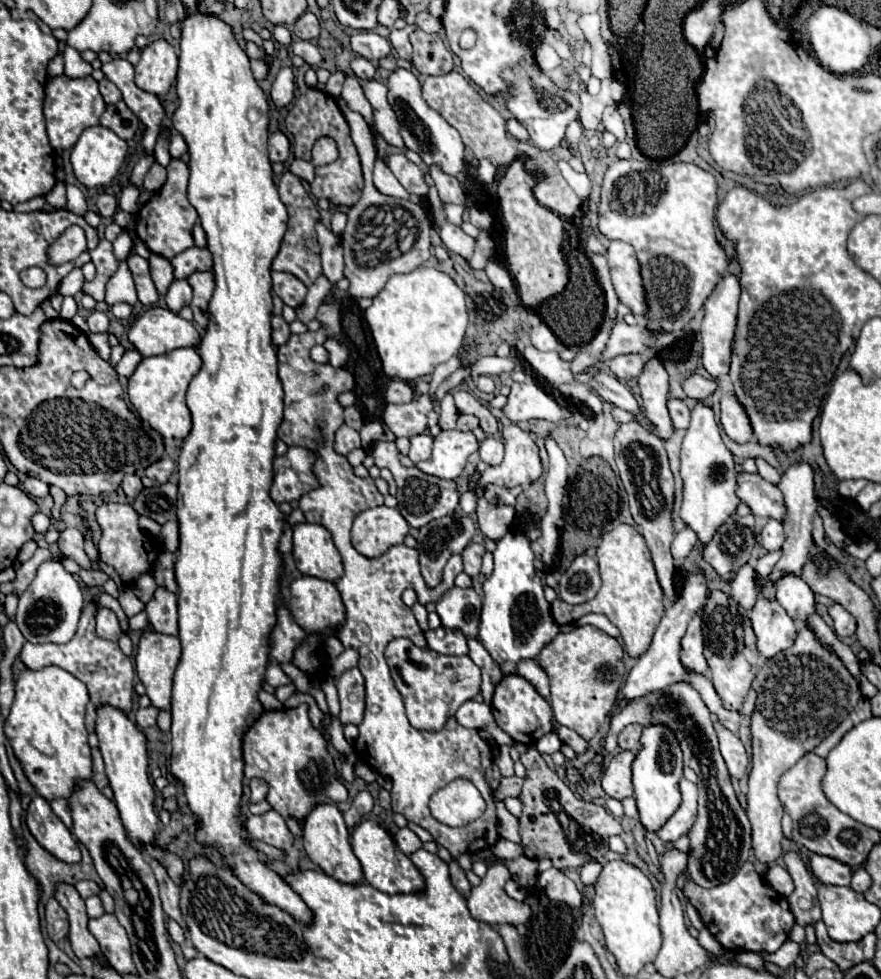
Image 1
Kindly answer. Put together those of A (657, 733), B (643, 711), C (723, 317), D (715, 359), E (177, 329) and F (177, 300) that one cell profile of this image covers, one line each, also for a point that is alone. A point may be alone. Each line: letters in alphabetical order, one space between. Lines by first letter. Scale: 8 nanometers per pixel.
A
B
C D
E
F

